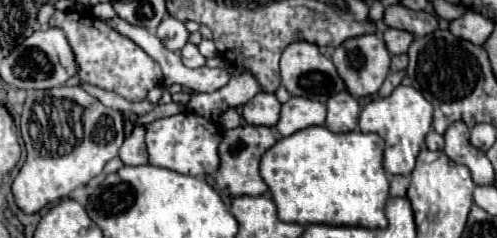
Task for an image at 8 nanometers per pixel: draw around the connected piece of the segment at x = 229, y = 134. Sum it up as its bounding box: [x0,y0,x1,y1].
[216,125,278,197]

